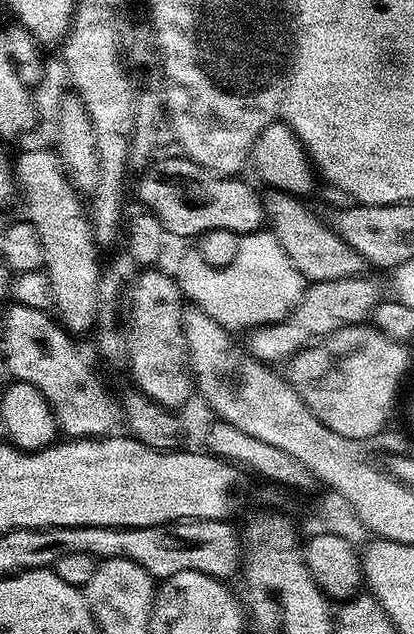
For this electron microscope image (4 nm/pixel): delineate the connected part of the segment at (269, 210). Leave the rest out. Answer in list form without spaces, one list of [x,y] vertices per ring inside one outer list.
[[[267,188],[261,194],[265,224],[269,232],[284,247],[284,255],[292,259],[292,267],[300,271],[300,275],[308,283],[324,279],[344,279],[357,277],[367,272],[366,261],[336,231],[332,231],[321,216],[317,217],[305,204],[303,198],[295,197],[279,189]]]

